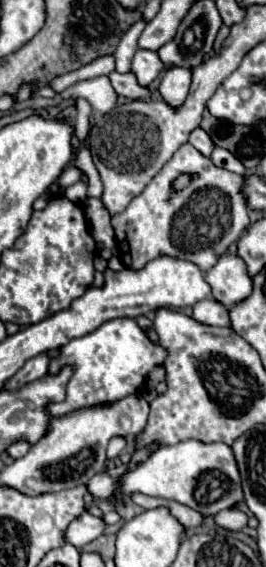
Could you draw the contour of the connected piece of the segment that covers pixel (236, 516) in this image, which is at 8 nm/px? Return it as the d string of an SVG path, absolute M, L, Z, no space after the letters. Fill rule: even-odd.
M221 510L215 516L215 522L229 532L239 532L247 526L247 514L243 510Z

